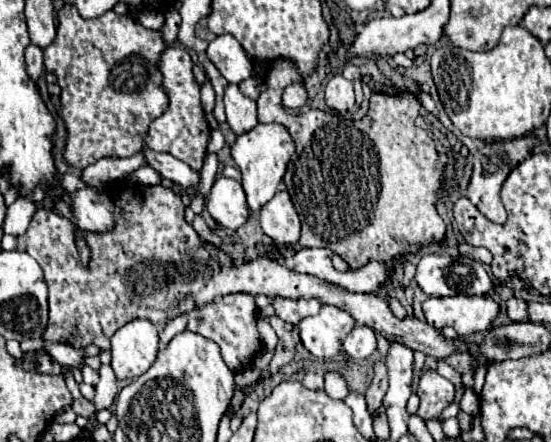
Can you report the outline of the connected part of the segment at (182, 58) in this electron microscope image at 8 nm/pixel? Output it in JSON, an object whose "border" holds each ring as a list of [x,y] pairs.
{"border":[[[169,45],[163,51],[159,69],[163,75],[163,91],[169,97],[169,107],[159,119],[155,119],[149,125],[149,131],[145,135],[145,145],[151,151],[169,153],[173,157],[179,157],[181,161],[187,161],[187,165],[191,165],[191,169],[201,169],[205,151],[207,151],[207,141],[211,135],[211,127],[205,119],[205,111],[199,101],[199,83],[195,81],[191,67],[193,67],[193,61],[183,47]]]}

